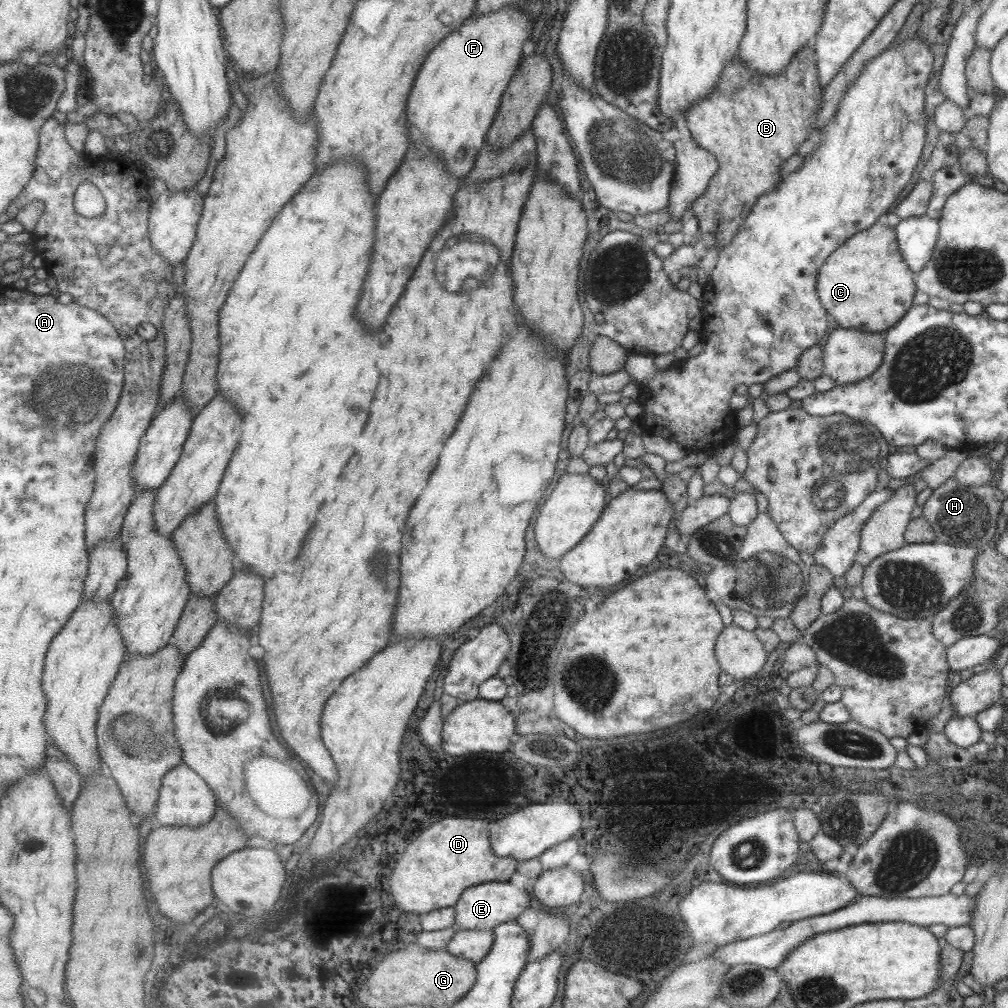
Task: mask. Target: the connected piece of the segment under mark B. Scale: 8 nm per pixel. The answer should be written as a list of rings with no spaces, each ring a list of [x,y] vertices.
[[[811,39],[808,44],[806,44],[801,50],[794,53],[794,57],[790,60],[790,63],[785,67],[783,72],[776,74],[775,76],[764,76],[764,74],[759,74],[754,72],[754,70],[749,70],[738,58],[735,58],[730,64],[723,68],[722,73],[720,74],[719,80],[713,87],[711,95],[702,98],[701,100],[696,100],[687,110],[684,115],[684,120],[686,126],[690,132],[690,138],[695,141],[695,144],[710,152],[718,162],[718,169],[713,173],[713,176],[710,178],[710,182],[705,189],[705,192],[692,204],[690,209],[693,212],[693,216],[697,219],[698,226],[698,238],[702,238],[706,246],[711,247],[711,245],[718,246],[721,249],[723,246],[727,246],[737,229],[741,226],[745,217],[749,214],[750,208],[755,204],[755,201],[762,194],[767,194],[771,192],[778,183],[783,179],[782,174],[780,173],[780,166],[790,157],[796,154],[797,147],[809,137],[812,136],[813,132],[817,132],[819,129],[815,122],[816,112],[819,110],[819,107],[822,105],[822,86],[818,84],[818,72],[816,69],[816,58],[814,53],[814,39]]]

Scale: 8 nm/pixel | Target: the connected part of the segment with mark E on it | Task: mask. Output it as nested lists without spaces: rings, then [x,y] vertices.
[[[493,881],[465,889],[459,903],[455,906],[457,909],[455,928],[457,930],[493,931],[505,922],[518,921],[521,914],[529,909],[529,902],[531,902],[531,896],[527,894],[527,890],[517,888],[510,882]]]

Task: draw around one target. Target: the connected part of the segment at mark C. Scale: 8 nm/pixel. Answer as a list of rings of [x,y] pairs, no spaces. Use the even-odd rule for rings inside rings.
[[[875,222],[866,229],[867,230],[861,230],[860,232],[853,234],[853,236],[847,239],[841,246],[838,246],[825,259],[825,262],[823,262],[818,268],[818,275],[816,276],[816,291],[820,305],[826,310],[827,314],[833,316],[835,322],[840,327],[882,334],[890,326],[893,326],[903,314],[905,314],[905,311],[911,306],[911,300],[913,300],[913,295],[917,288],[914,286],[914,272],[911,272],[909,267],[903,262],[900,250],[898,249],[898,244],[895,240],[894,227]]]

